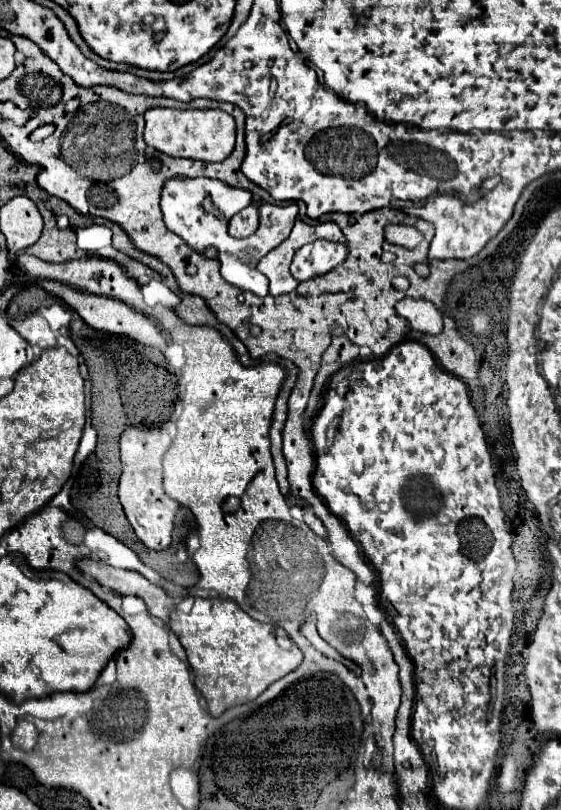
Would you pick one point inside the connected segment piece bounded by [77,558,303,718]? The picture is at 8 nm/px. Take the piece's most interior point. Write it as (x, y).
(234, 658)

